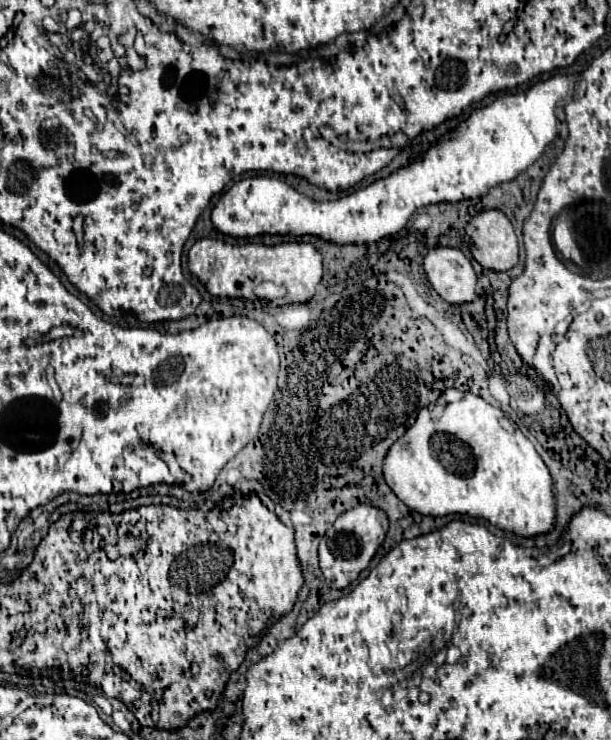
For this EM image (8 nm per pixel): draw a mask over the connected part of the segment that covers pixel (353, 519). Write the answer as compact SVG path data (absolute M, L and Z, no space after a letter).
M359 503L353 509L341 513L333 527L325 533L319 545L319 565L333 589L343 589L353 583L361 571L365 571L381 547L385 535L389 531L389 517L383 509L373 507L369 503Z

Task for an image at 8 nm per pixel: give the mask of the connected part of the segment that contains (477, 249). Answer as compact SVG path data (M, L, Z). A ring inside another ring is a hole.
M499 209L477 213L465 227L471 255L487 269L507 271L519 261L517 237L511 221Z

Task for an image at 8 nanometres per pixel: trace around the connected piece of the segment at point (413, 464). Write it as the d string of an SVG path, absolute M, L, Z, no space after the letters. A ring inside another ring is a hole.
M447 389L435 403L421 409L415 423L389 449L383 461L383 475L393 493L409 509L421 515L443 517L449 513L461 513L481 517L499 529L513 531L523 537L547 533L555 523L551 475L533 443L501 409L495 409L485 399L469 391Z

